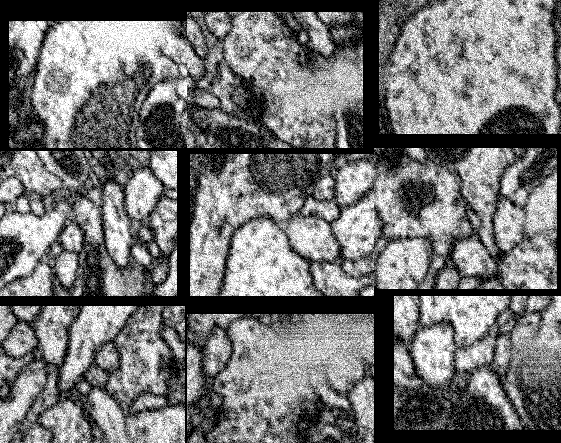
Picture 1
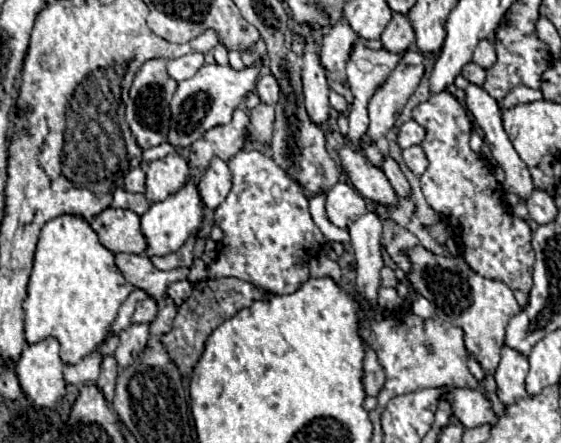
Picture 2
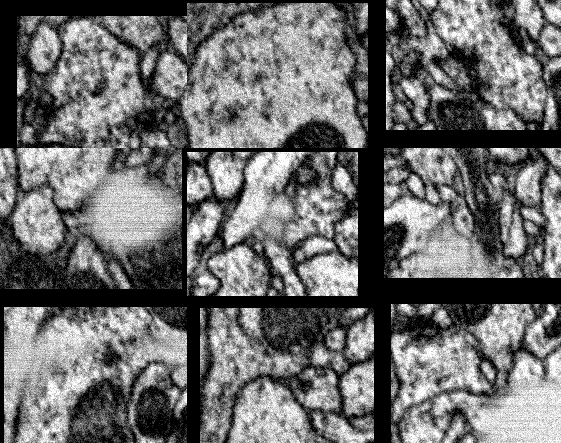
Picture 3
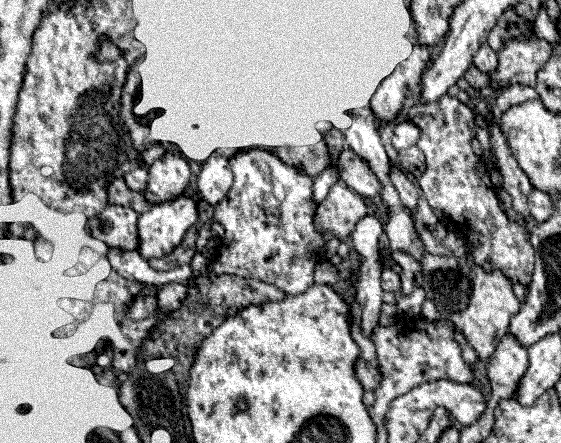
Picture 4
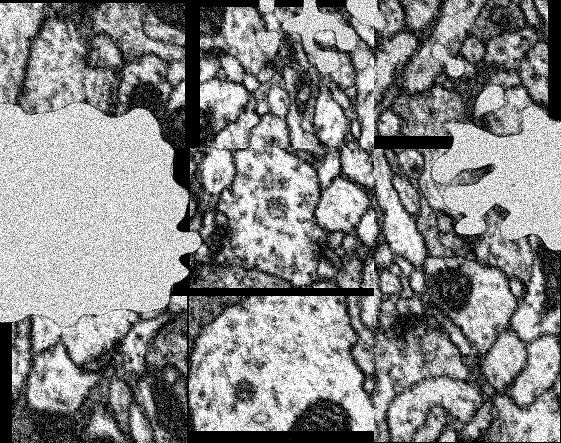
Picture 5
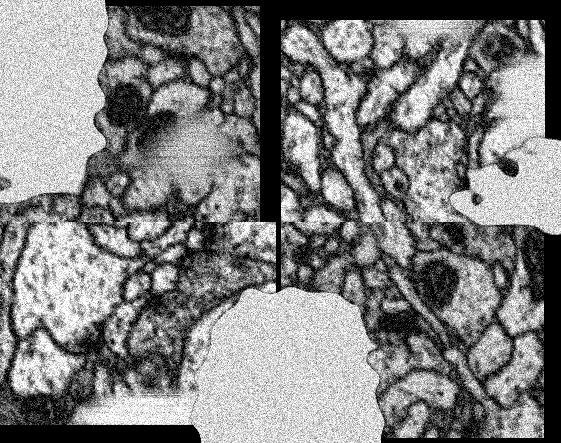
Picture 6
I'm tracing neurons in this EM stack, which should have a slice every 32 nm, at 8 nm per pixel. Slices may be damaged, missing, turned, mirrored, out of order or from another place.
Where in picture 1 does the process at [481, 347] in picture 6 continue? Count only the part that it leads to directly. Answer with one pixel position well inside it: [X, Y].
[509, 221]

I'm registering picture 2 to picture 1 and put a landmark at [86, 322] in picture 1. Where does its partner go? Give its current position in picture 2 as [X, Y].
[462, 16]

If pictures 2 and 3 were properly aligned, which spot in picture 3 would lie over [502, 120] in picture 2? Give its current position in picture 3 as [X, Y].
[299, 271]

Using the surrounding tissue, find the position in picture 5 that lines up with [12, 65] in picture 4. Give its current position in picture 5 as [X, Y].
[10, 68]

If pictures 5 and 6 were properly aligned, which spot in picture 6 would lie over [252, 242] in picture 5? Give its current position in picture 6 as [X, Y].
[244, 231]

